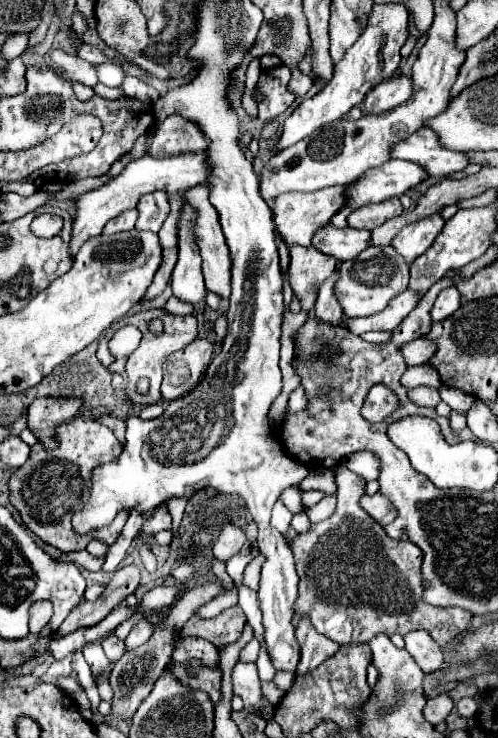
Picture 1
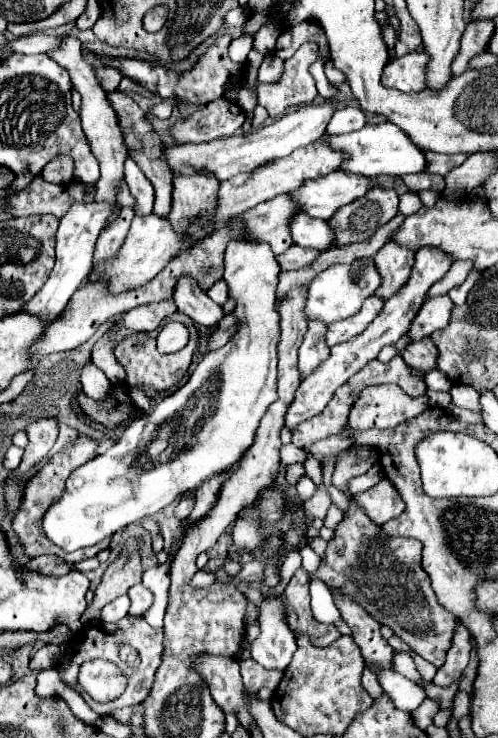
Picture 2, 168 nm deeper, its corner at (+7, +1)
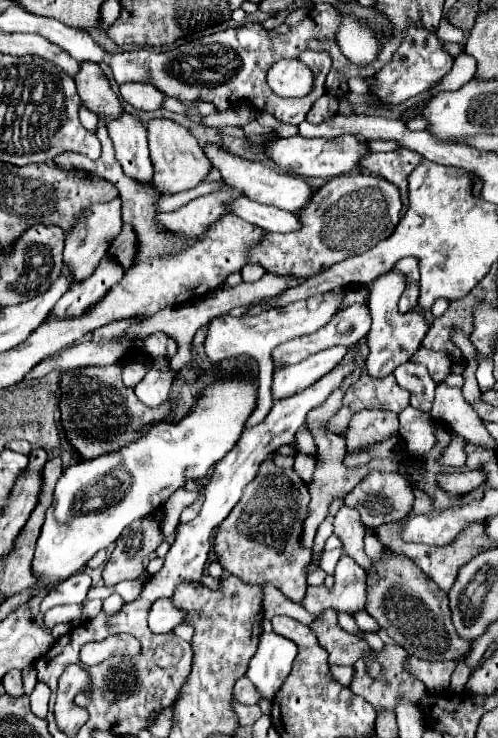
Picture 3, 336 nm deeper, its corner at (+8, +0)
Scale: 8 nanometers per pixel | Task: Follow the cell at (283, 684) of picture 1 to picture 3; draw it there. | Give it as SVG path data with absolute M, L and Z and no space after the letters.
M244 675L244 677L240 677L240 679L236 681L236 685L234 685L234 697L236 697L238 701L242 701L242 703L252 705L252 703L258 703L258 701L260 701L260 691L256 691L254 685L252 685L252 681Z

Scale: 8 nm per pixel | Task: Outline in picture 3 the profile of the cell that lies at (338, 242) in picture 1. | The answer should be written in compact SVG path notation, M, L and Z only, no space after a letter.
M248 197L236 199L232 203L232 207L234 207L234 211L232 211L234 215L248 219L248 223L254 223L270 233L294 233L294 231L300 231L300 227L302 227L298 215L294 215L290 211L282 211L278 207L256 203Z

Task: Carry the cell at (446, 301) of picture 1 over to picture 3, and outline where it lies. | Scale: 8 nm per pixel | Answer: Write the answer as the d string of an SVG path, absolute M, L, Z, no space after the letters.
M392 269L392 271L376 277L374 281L370 281L368 287L370 287L368 307L370 307L370 315L372 315L372 329L368 333L370 355L368 355L366 371L372 377L384 377L384 375L390 375L394 371L394 367L398 367L400 363L406 363L410 359L410 355L420 347L424 335L428 333L430 323L427 322L422 312L413 311L398 315L396 300L399 300L406 287L406 277L402 273Z

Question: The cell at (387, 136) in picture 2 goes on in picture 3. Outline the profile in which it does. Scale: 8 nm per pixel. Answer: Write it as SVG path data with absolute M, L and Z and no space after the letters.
M294 135L288 139L272 141L266 147L266 155L276 161L280 167L296 171L300 177L322 177L322 179L334 179L340 175L348 175L352 171L358 171L360 161L370 155L370 143L360 141L354 135L342 135L338 139L308 139L302 135Z

